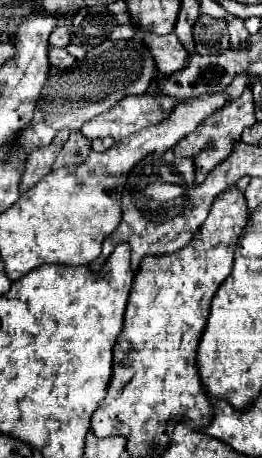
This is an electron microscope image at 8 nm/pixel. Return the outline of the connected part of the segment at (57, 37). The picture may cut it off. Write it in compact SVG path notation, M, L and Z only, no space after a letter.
M61 25L53 31L49 45L51 47L67 47L71 43L71 33L69 33L69 25Z

